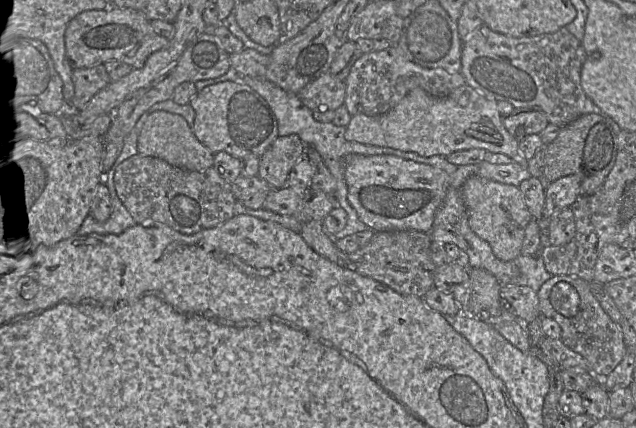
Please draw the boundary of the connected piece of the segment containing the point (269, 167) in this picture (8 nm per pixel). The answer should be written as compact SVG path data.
M296 134L278 136L261 156L258 175L272 190L286 186L290 171L305 155L306 148Z

